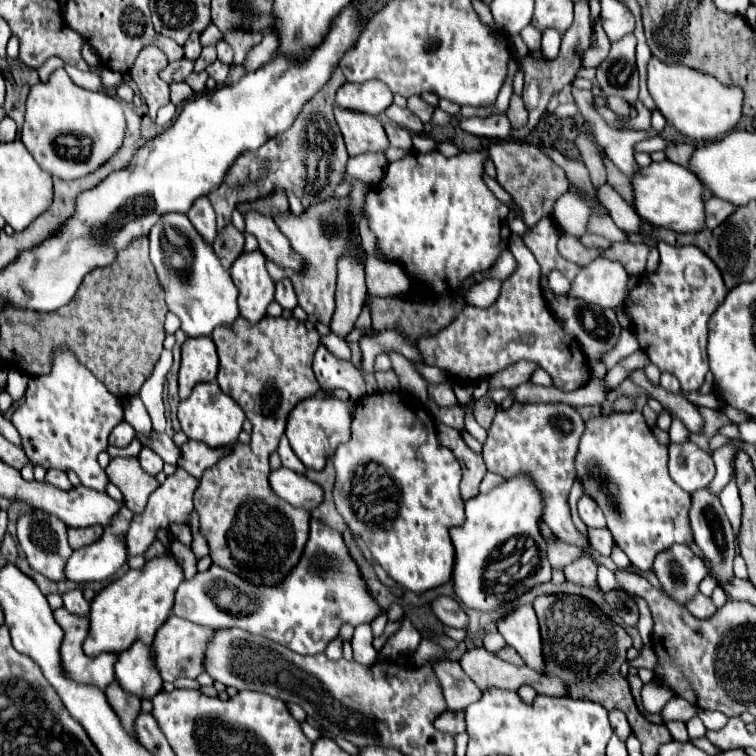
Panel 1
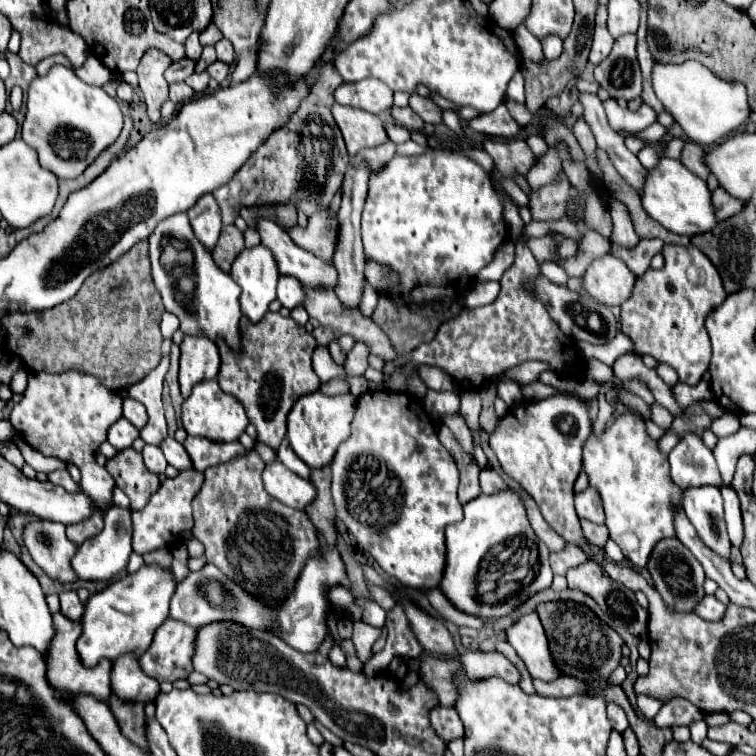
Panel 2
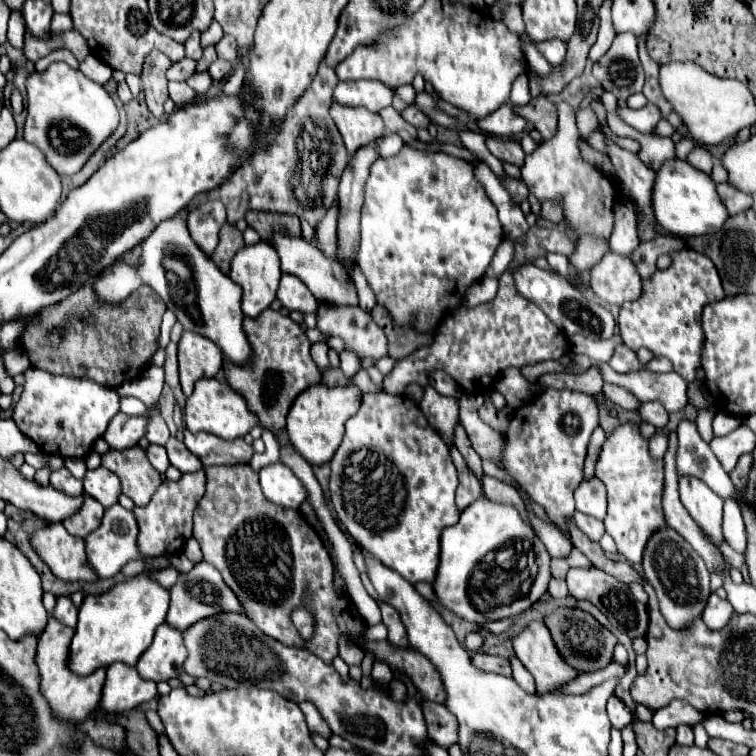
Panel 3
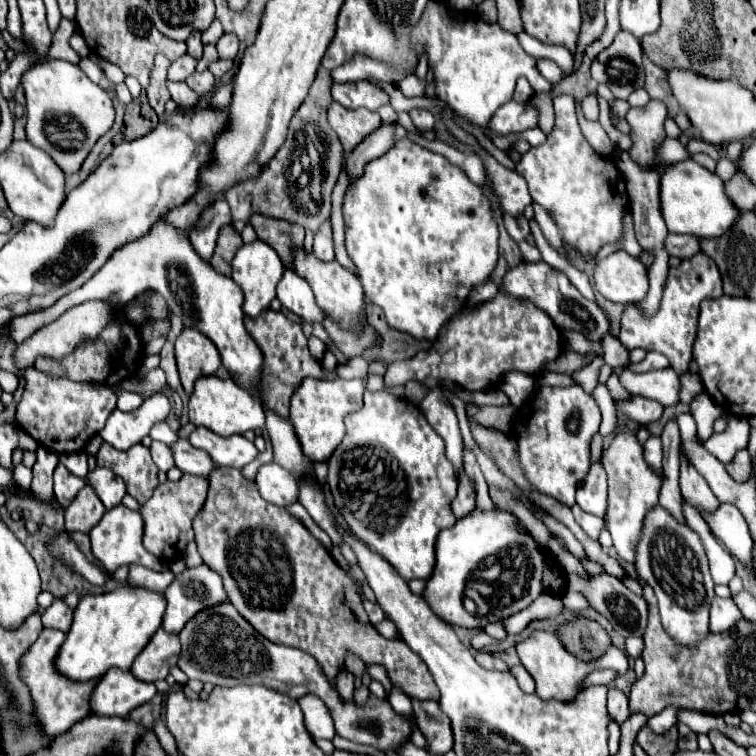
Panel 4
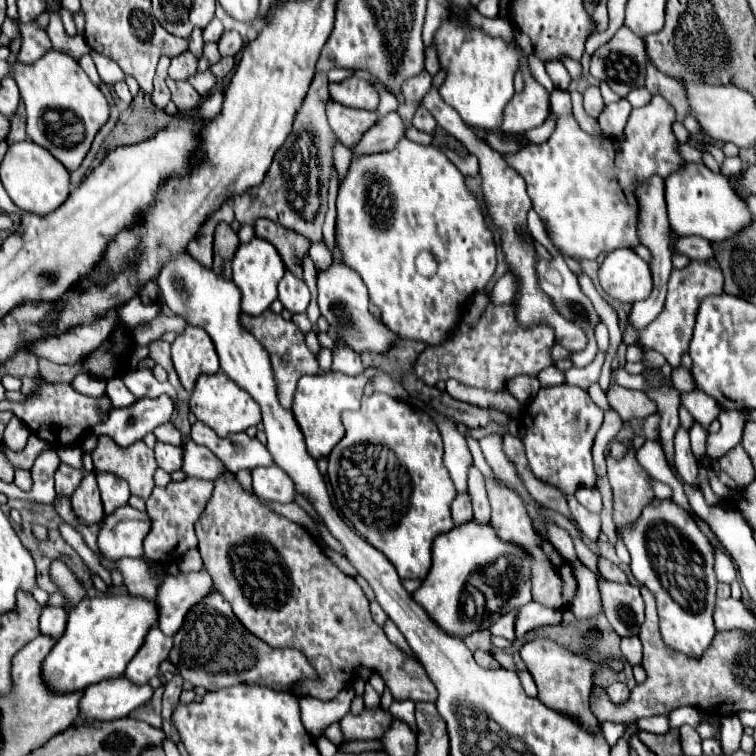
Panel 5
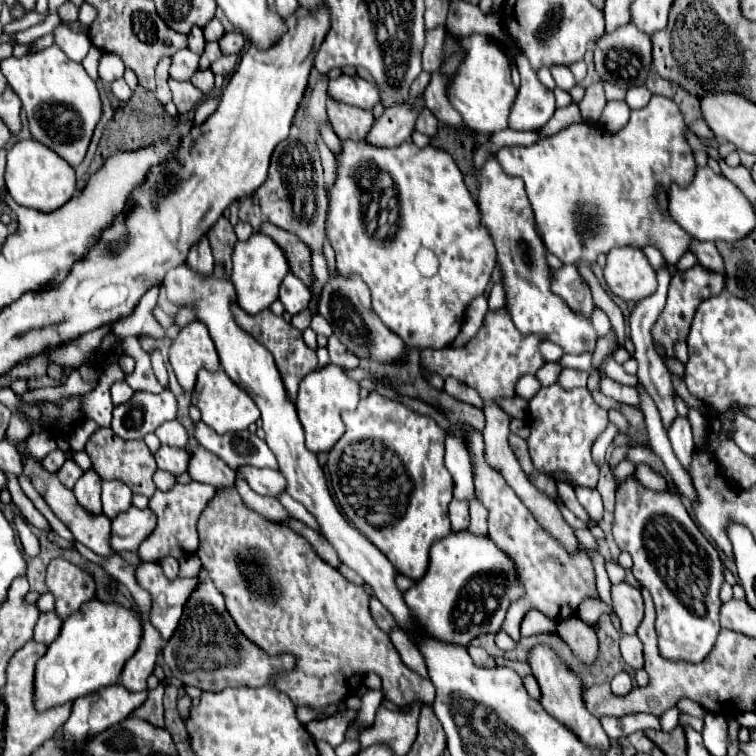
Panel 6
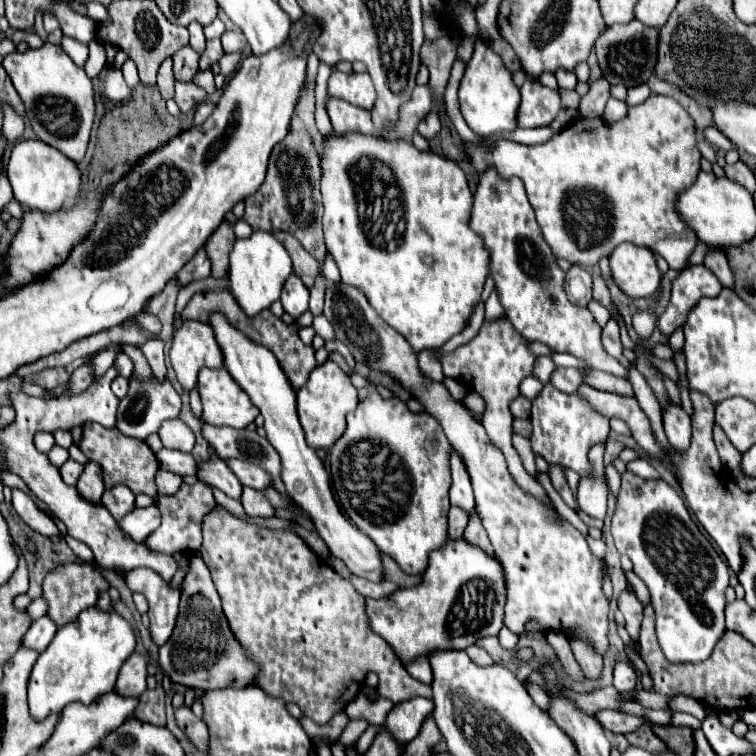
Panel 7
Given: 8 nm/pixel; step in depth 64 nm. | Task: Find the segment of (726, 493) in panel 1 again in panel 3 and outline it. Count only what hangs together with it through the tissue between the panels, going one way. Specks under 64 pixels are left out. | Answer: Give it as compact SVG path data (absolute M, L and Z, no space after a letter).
M732 499L724 501L724 518L722 518L722 536L726 544L730 544L736 552L744 554L744 548L748 546L744 518L740 512L740 506Z

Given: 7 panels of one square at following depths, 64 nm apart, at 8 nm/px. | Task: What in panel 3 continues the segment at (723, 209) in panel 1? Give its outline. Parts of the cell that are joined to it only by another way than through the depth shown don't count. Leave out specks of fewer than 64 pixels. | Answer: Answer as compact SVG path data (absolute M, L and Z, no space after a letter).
M728 182L718 184L718 194L724 200L730 216L746 212L748 208L752 208L752 202L754 202L752 196L748 196L746 192L740 192L738 188L732 188L732 184L728 184Z

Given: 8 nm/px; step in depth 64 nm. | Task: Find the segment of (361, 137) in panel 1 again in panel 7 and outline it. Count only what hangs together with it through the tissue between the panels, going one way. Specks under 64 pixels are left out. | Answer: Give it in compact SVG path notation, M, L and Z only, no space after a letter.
M330 98L328 100L328 114L332 120L334 132L362 132L362 134L372 134L374 126L370 120L370 112L364 108L358 108L346 100L340 98Z

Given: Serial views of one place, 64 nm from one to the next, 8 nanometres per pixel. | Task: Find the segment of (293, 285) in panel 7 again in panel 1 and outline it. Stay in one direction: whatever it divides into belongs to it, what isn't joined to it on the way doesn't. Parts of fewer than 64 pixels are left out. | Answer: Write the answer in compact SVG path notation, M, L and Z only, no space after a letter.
M282 278L276 282L276 302L280 302L280 306L286 310L292 310L298 304L290 278Z

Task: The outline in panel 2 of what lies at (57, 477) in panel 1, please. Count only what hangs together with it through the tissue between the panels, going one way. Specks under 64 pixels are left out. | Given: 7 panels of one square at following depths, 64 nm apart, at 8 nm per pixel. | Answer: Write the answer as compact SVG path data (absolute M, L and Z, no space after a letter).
M56 470L56 472L48 474L48 480L54 485L61 486L68 492L75 492L80 489L79 484L72 480L72 476L66 470Z

